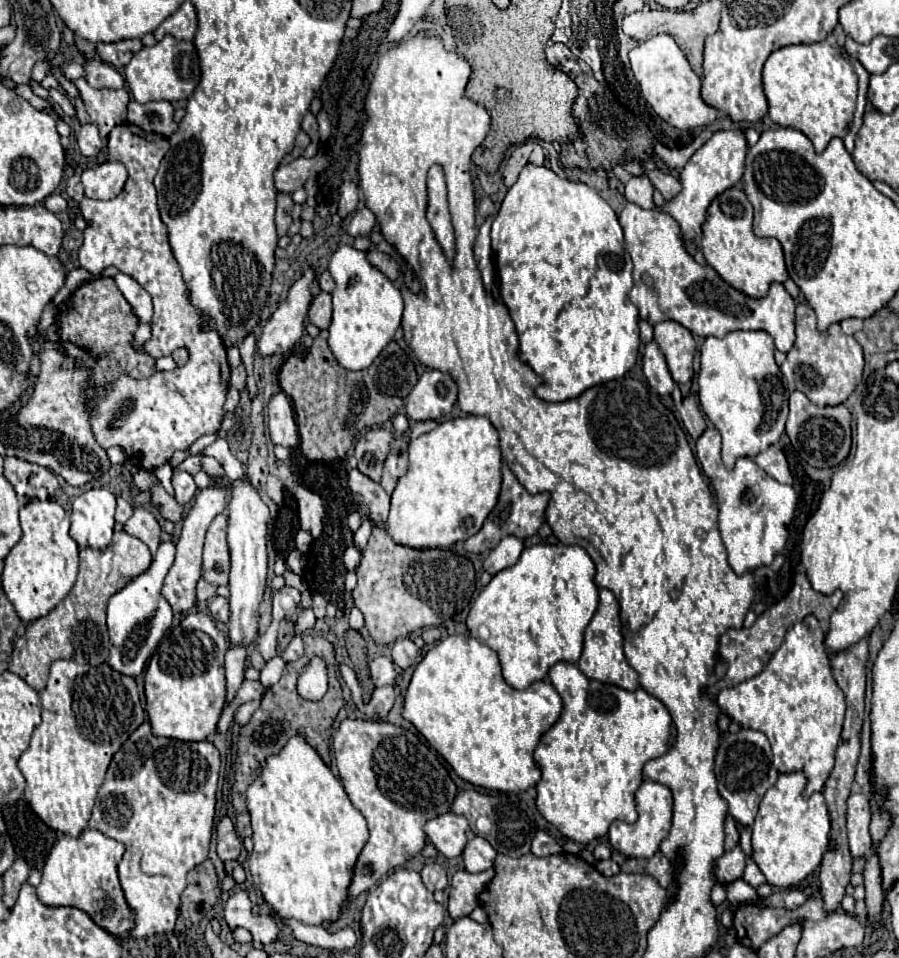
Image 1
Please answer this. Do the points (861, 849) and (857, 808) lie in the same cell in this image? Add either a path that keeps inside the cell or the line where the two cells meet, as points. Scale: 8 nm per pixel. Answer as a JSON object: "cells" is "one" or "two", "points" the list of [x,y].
{"cells":"one","points":[[855,829]]}

